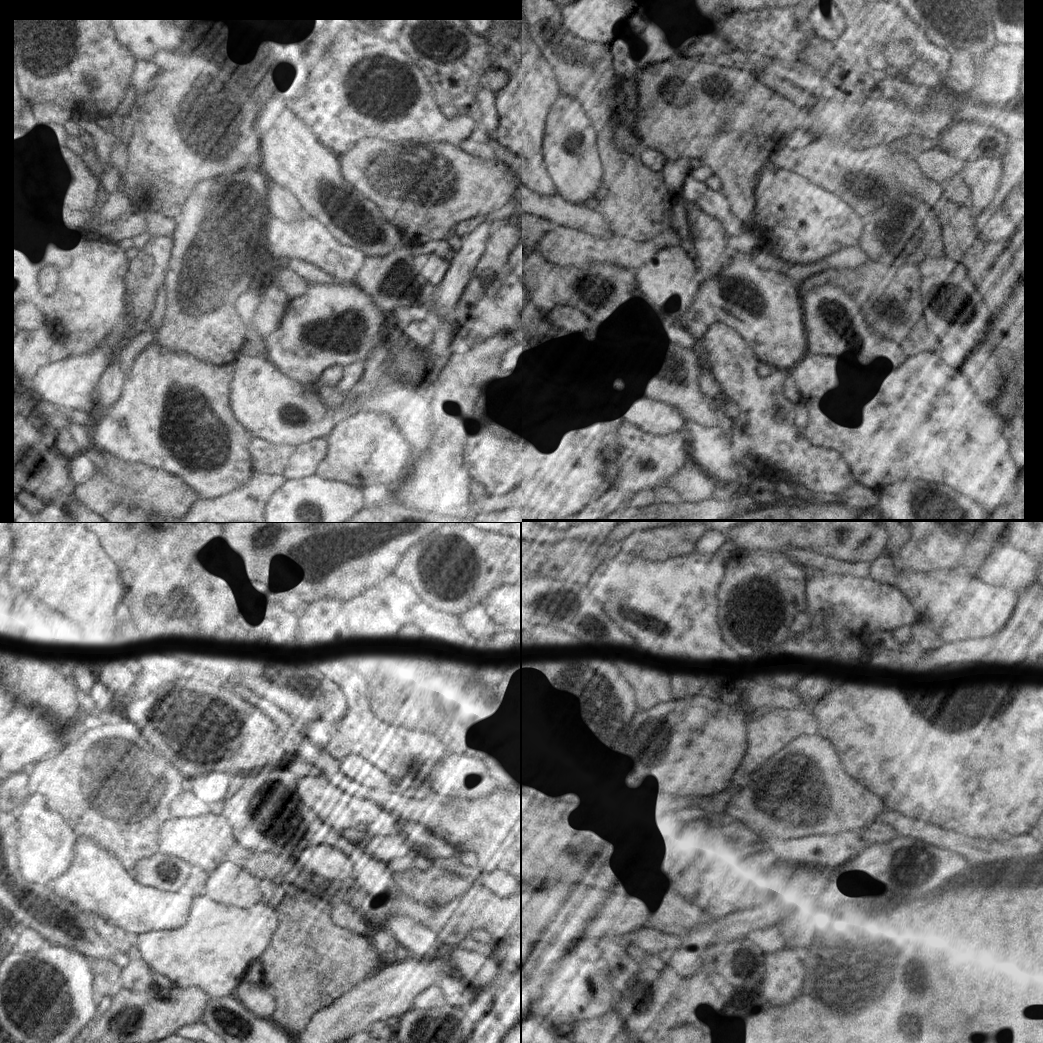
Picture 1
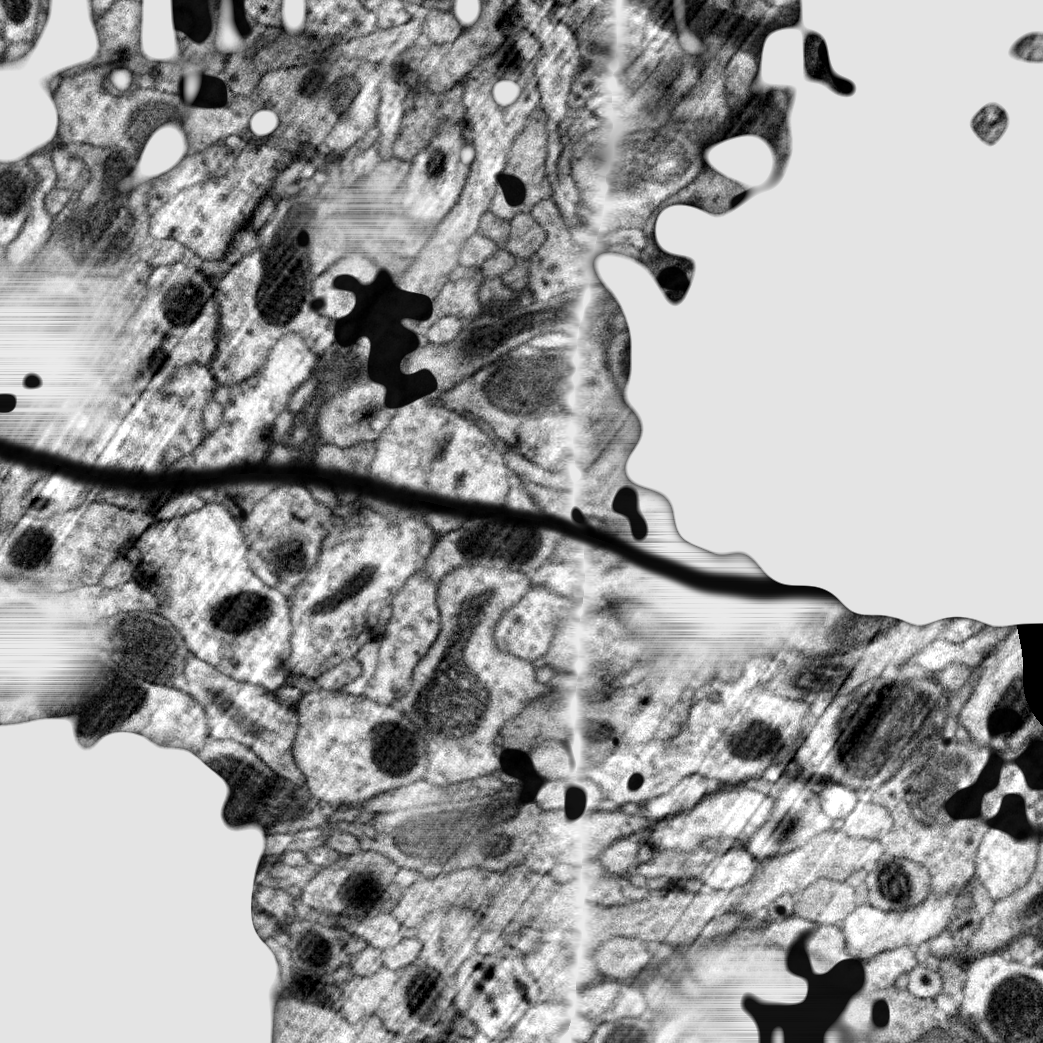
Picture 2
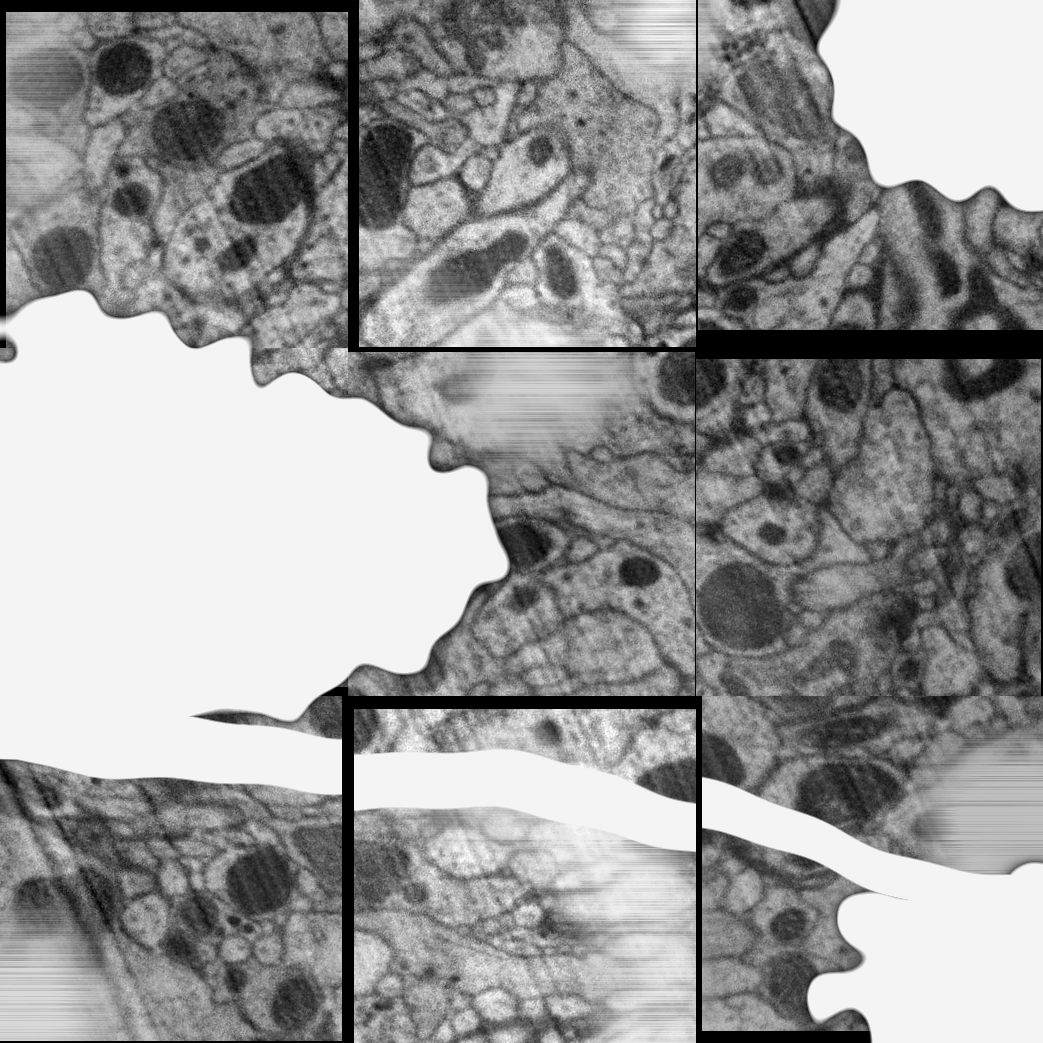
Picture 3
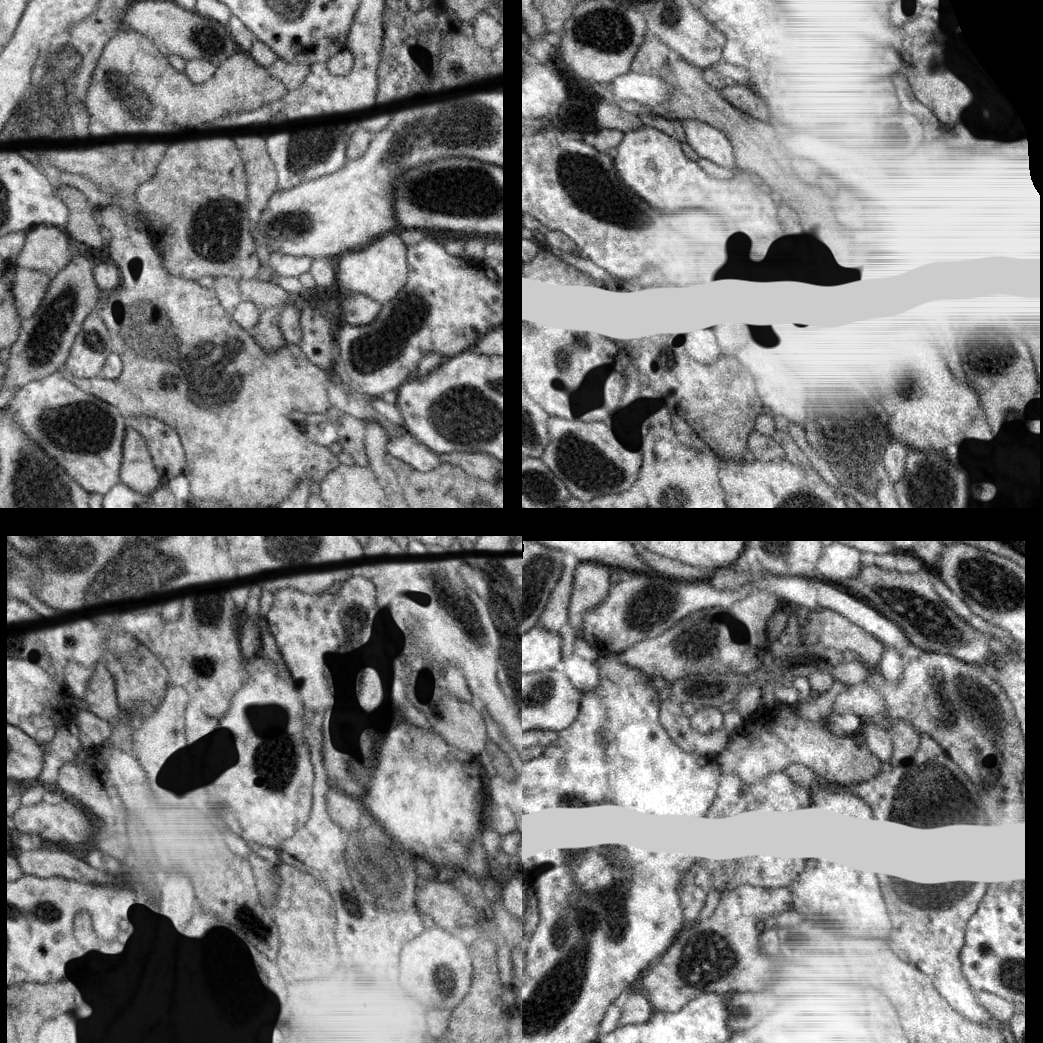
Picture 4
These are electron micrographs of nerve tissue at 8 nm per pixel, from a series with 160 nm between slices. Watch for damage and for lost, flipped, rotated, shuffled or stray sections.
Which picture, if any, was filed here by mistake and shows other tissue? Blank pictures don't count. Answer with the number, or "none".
none

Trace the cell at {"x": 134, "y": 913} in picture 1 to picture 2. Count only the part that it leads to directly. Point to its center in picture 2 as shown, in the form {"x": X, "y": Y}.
{"x": 867, "y": 932}

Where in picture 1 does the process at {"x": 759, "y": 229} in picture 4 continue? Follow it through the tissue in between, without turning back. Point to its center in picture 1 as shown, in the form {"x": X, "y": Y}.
{"x": 333, "y": 807}

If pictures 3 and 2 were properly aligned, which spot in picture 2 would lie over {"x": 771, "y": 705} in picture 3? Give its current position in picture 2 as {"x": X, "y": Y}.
{"x": 812, "y": 652}

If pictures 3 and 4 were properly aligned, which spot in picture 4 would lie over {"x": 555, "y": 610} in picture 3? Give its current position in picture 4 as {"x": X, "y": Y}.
{"x": 578, "y": 438}

